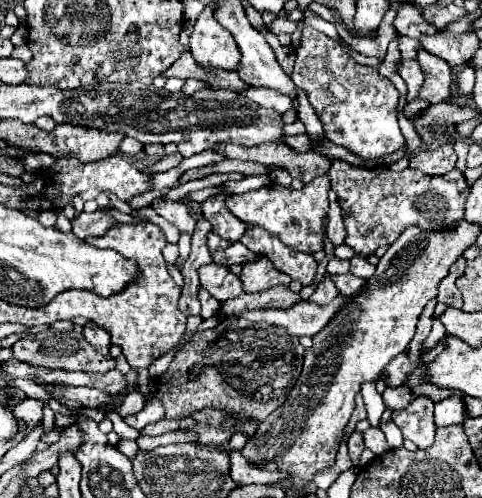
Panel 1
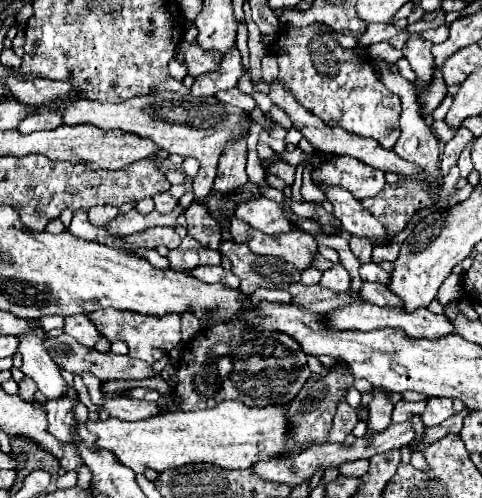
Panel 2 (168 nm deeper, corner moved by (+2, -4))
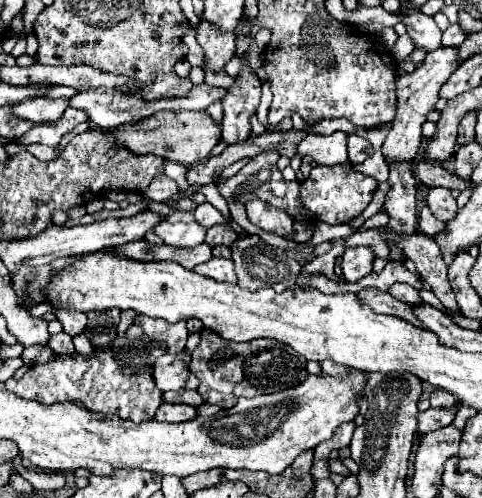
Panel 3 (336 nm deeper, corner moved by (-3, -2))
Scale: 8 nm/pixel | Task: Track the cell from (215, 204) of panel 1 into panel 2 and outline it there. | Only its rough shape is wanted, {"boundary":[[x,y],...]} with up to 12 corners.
{"boundary":[[246,136],[220,156],[212,190],[246,182]]}

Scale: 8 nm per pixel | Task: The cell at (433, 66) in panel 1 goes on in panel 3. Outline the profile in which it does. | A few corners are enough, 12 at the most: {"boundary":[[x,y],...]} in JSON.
{"boundary":[[419,10],[407,14],[407,34],[415,48],[441,46],[441,30]]}

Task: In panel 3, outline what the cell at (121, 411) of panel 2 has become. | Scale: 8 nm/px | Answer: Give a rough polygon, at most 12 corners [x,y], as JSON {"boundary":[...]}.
{"boundary":[[161,404],[155,412],[159,422],[183,422],[195,418],[187,404]]}

